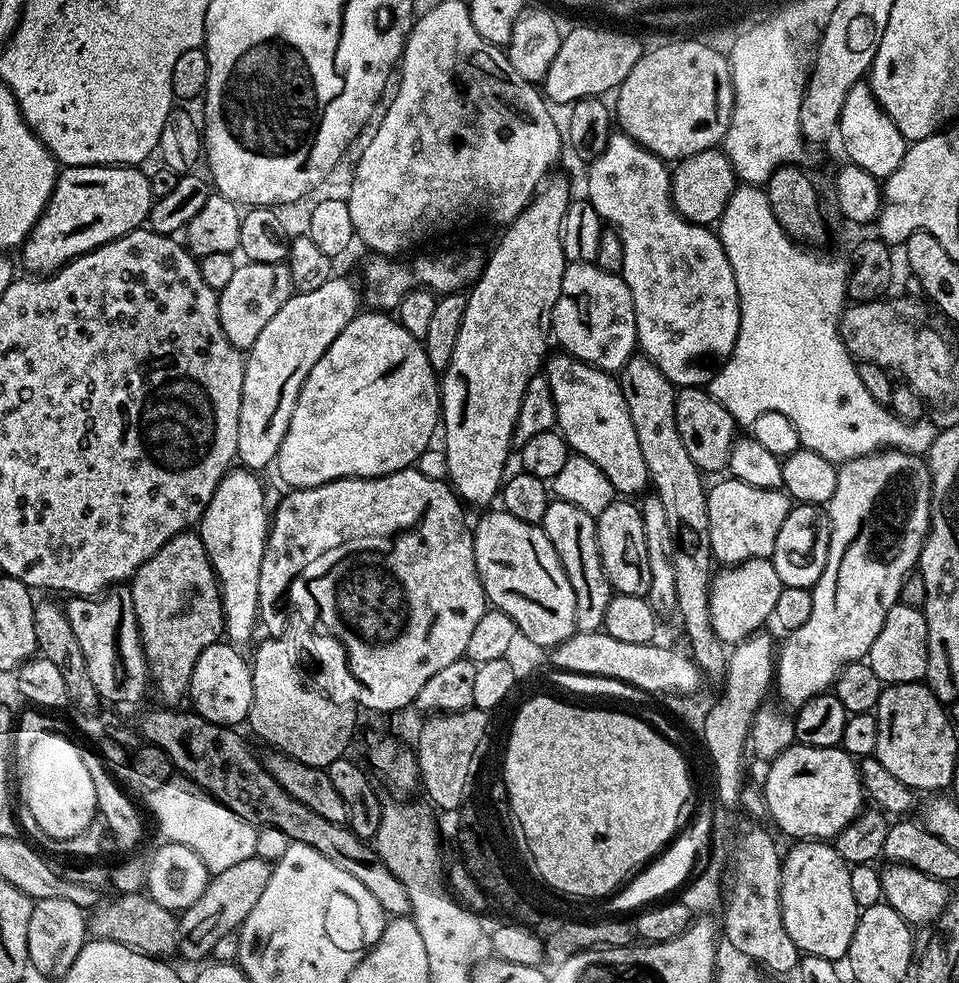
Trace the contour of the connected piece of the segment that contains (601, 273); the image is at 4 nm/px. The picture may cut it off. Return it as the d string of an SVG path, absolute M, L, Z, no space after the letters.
M592 262L592 270L598 270L598 298L594 296L592 304L556 304L552 312L552 332L555 343L557 340L567 355L616 374L638 348L634 302L623 275L607 272L596 262Z

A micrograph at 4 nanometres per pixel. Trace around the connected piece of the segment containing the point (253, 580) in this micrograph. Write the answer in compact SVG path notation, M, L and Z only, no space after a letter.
M243 466L233 467L218 482L198 525L199 538L220 581L226 636L236 646L253 643L260 616L258 580L262 574L262 558L268 541L270 504L268 508L264 484L256 476L259 475L255 471Z

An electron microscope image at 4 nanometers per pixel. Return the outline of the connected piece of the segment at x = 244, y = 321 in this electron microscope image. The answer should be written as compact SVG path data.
M266 262L237 263L230 282L219 289L220 321L222 330L230 342L241 350L254 346L258 334L266 327L266 322L282 310L282 306L294 294L292 278L287 263L267 264Z

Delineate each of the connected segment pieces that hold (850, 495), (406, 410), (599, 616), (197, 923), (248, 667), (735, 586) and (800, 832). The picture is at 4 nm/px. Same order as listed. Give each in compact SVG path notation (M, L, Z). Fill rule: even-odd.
M881 450L871 452L869 456L860 456L857 460L845 460L839 465L836 474L836 489L832 499L826 505L826 511L832 523L832 545L826 562L826 570L822 570L822 578L811 588L814 598L814 610L811 611L810 619L806 626L800 626L788 637L788 642L783 644L778 654L778 673L774 678L774 688L780 696L789 704L792 710L799 709L808 700L815 696L825 695L835 685L840 671L848 664L863 661L868 655L874 638L878 638L878 630L882 630L882 622L886 622L886 614L896 605L900 598L900 591L904 580L919 565L920 552L924 548L924 542L928 538L928 526L932 523L932 471L928 469L927 459L919 456L911 456L909 452L897 452L895 450Z
M384 310L361 311L330 342L326 354L310 370L298 394L290 430L286 430L274 461L274 468L280 471L289 489L322 486L351 476L374 478L394 474L413 467L433 443L432 435L437 435L442 420L437 369L430 366L422 341L403 328L399 319L391 320L388 316L391 315Z
M553 499L548 505L542 523L545 534L550 538L554 550L558 550L558 558L570 578L570 586L574 586L576 595L576 626L582 632L599 632L603 629L606 618L606 608L610 606L614 589L612 583L606 578L602 568L602 558L598 554L598 538L596 537L596 517L586 510L574 506L565 500Z
M255 855L248 858L246 862L238 862L230 866L230 870L215 873L209 879L202 898L198 898L198 902L194 902L194 906L187 908L179 917L179 955L184 955L188 960L200 960L203 956L211 957L218 938L237 931L250 914L250 910L258 906L258 898L262 898L262 893L266 891L266 886L272 877L272 870L273 865Z
M217 642L206 646L192 671L189 684L191 707L196 715L206 718L212 724L225 726L243 725L248 718L248 711L254 698L252 665L239 647L228 642Z
M750 559L722 571L724 572L719 571L712 580L711 625L725 644L737 644L761 631L769 623L783 584L771 559Z
M792 744L767 765L768 777L762 780L769 817L788 836L797 841L831 841L862 811L866 793L860 785L857 761L843 747L819 748Z

